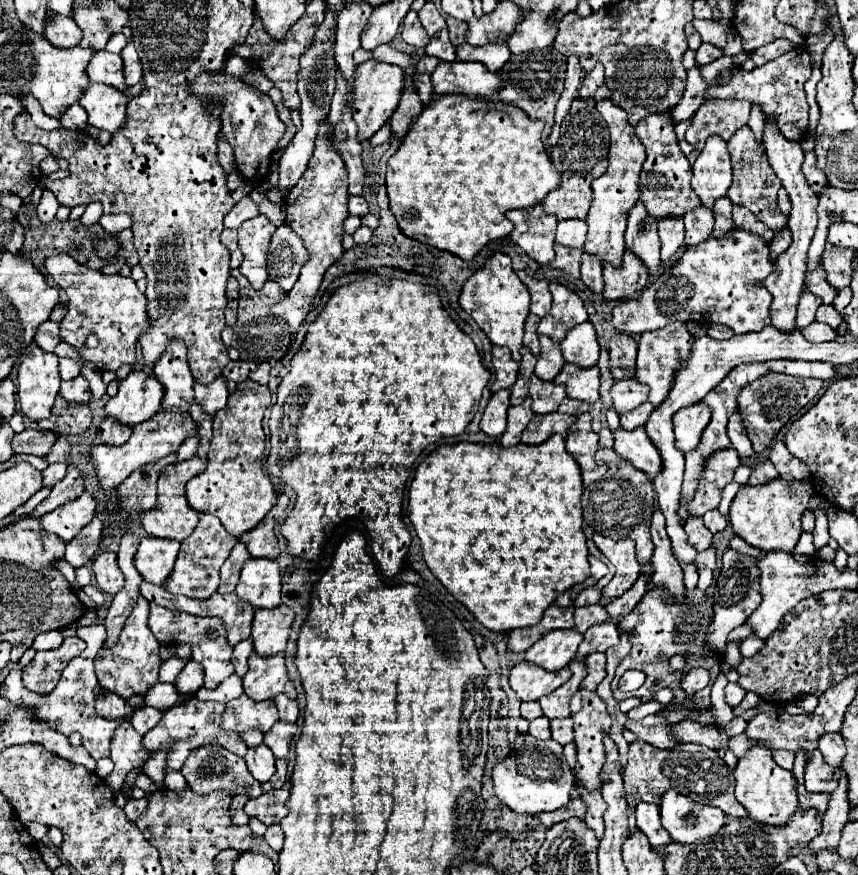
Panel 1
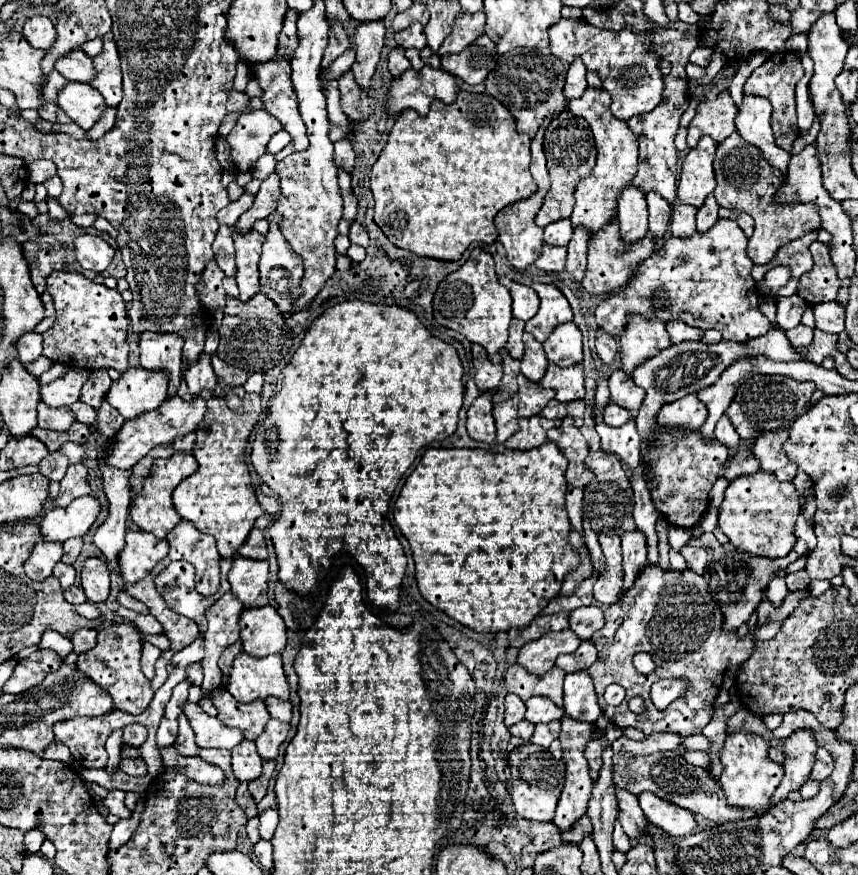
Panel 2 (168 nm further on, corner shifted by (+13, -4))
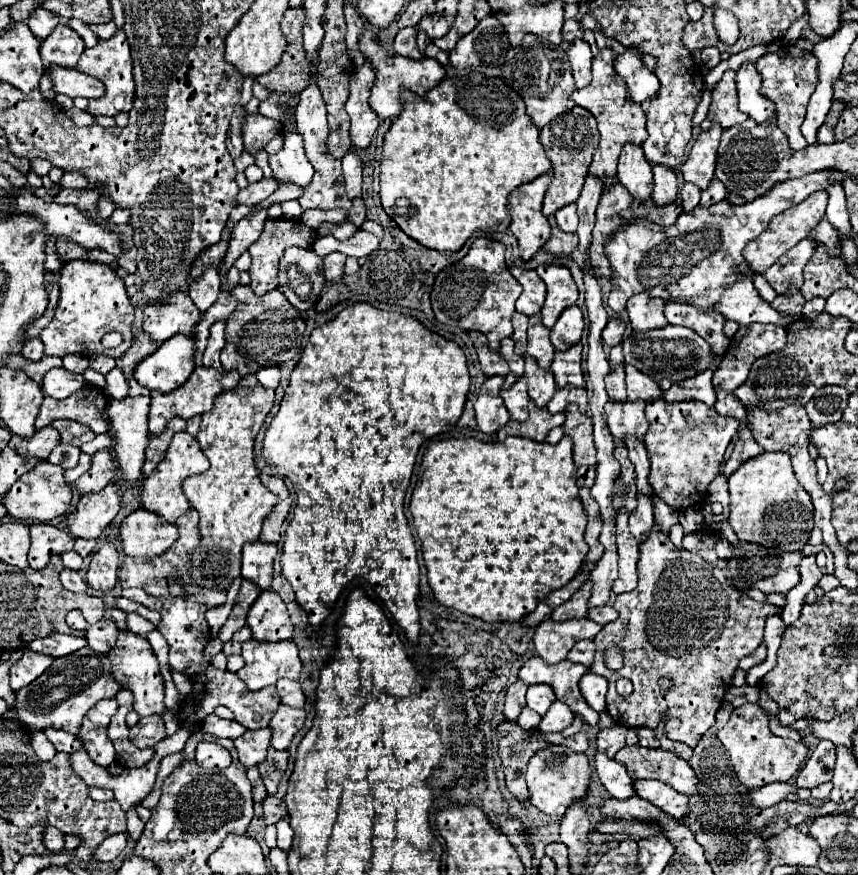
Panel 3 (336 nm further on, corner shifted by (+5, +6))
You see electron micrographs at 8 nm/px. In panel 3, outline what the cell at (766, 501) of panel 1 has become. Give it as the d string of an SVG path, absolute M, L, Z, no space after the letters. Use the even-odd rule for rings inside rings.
M784 451L762 453L740 465L728 477L730 525L740 541L782 551L802 551L814 527L814 507L806 489L798 483L790 455Z

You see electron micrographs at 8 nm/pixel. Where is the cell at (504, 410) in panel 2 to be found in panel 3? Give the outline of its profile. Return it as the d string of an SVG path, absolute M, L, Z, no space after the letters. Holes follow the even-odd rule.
M520 377L510 389L500 391L506 409L510 411L512 421L526 421L528 417L528 389L526 389L526 377Z

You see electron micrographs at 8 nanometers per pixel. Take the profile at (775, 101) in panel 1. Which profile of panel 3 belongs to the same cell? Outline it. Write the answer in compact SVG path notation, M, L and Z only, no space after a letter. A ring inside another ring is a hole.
M782 45L776 53L768 53L760 57L756 67L758 67L758 73L762 75L760 93L776 105L778 127L788 137L790 149L800 151L802 147L806 147L806 139L800 133L800 125L806 117L806 105L818 85L818 59L814 57L814 53L802 51L796 45Z

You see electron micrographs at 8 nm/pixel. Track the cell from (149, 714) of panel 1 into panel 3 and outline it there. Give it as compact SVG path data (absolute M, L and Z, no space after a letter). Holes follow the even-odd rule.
M160 715L154 717L142 717L134 727L130 727L130 741L140 747L154 747L158 741L166 739L166 729L164 729L164 721Z

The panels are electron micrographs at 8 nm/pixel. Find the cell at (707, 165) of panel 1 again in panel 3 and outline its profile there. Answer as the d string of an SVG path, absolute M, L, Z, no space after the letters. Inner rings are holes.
M712 125L708 131L702 131L696 137L696 141L688 153L688 159L680 167L684 181L696 183L700 189L706 189L710 185L710 181L714 177L720 135L722 135L722 127Z

